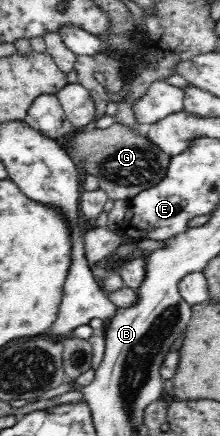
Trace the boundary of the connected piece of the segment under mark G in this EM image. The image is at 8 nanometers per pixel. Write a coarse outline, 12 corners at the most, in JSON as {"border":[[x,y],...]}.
{"border":[[116,122],[66,144],[114,201],[160,183],[171,156]]}

